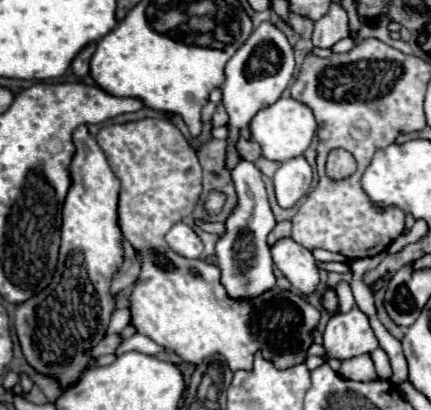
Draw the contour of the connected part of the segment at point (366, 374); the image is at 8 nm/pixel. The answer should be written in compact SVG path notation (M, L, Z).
M360 355L360 357L354 357L354 359L342 361L338 373L344 379L354 379L354 381L374 381L374 379L378 379L378 373L374 369L370 355Z

